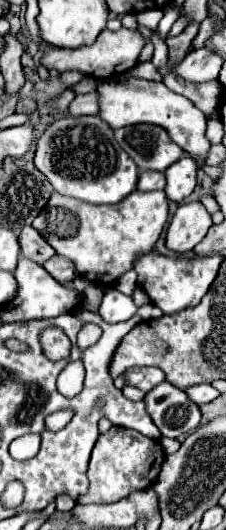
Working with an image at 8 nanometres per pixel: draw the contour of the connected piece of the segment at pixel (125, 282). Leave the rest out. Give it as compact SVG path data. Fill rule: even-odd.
M128 270L126 274L122 274L122 278L116 280L116 288L120 292L124 292L126 296L132 296L132 292L136 288L136 272L134 270Z

